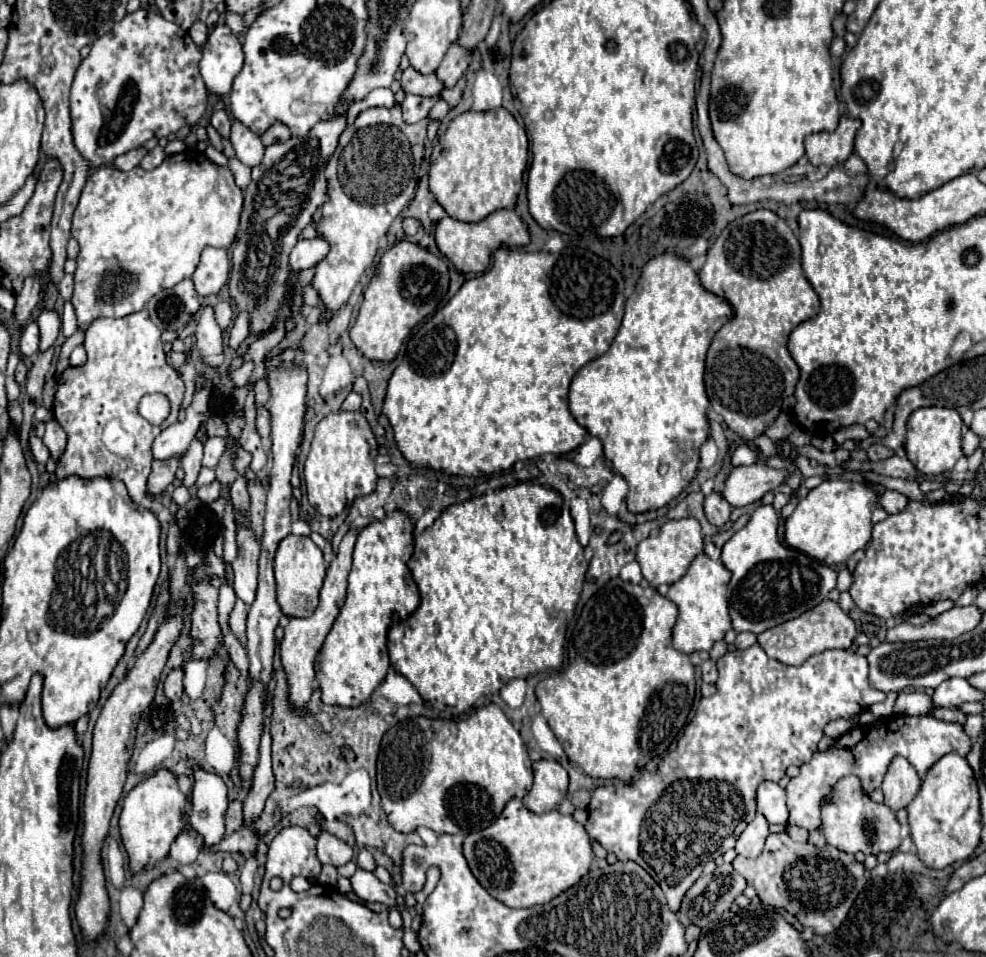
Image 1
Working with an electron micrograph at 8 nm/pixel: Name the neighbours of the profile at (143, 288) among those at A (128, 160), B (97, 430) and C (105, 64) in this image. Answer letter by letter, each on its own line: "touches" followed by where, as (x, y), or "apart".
A: touches (124, 170)
B: touches (113, 316)
C: touches (101, 166)

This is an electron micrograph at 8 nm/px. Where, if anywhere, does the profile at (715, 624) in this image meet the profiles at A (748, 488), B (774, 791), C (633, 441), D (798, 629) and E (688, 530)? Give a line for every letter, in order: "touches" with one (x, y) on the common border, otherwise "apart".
A: apart
B: apart
C: apart
D: apart
E: touches (686, 569)

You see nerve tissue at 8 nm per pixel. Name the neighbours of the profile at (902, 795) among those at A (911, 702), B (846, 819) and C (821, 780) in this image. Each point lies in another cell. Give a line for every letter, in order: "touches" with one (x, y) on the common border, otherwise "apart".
A: apart
B: touches (889, 806)
C: touches (906, 760)

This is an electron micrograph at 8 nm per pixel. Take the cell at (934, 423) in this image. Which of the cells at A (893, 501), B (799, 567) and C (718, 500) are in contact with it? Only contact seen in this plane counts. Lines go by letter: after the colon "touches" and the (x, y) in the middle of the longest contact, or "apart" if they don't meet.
A: apart
B: apart
C: apart

